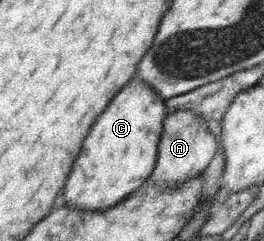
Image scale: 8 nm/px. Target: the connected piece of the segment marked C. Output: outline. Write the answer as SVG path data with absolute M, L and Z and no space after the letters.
M136 76L109 101L85 135L65 181L60 203L79 211L101 211L121 203L149 177L157 162L165 99Z

